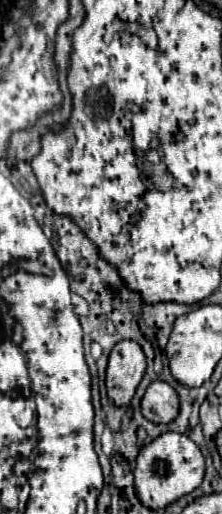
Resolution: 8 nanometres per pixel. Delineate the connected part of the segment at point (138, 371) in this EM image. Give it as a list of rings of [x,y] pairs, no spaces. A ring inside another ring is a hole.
[[[119,341],[109,355],[107,365],[107,395],[117,407],[129,405],[137,385],[145,373],[145,353],[135,341]]]

